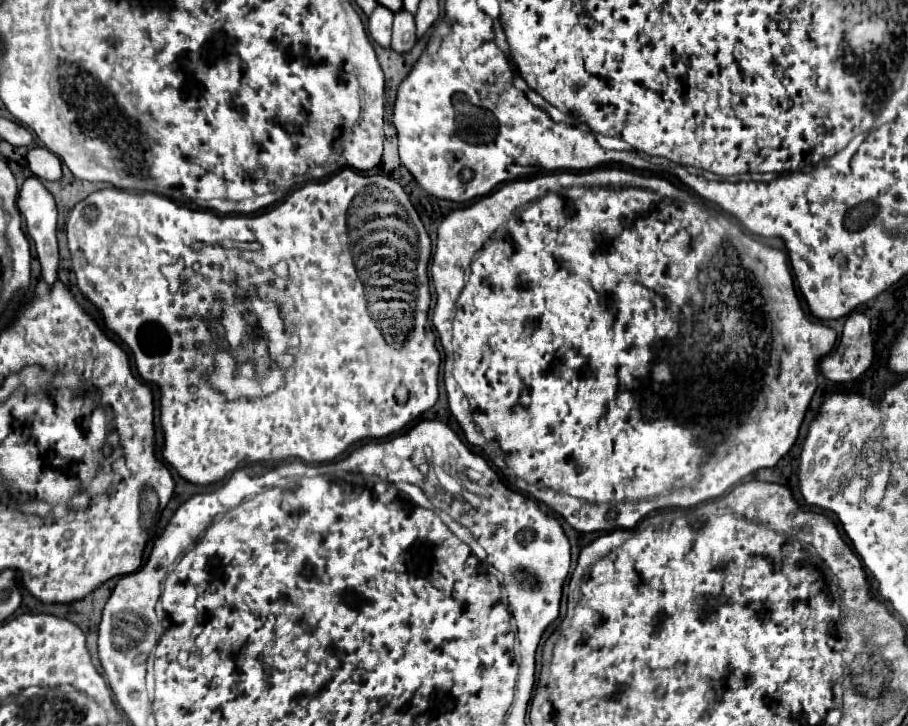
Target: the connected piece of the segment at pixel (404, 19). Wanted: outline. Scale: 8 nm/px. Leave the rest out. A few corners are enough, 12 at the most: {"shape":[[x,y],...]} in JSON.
{"shape":[[395,13],[391,49],[409,53],[415,43],[413,15]]}

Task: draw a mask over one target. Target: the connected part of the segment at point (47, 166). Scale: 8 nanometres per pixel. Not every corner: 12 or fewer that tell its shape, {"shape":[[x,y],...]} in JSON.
{"shape":[[33,147],[27,163],[43,181],[61,177],[61,161],[45,147]]}

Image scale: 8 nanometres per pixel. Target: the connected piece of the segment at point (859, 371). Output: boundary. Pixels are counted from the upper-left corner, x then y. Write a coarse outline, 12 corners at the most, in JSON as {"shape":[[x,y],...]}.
{"shape":[[853,311],[837,349],[821,359],[835,383],[863,375],[873,361],[871,321]]}

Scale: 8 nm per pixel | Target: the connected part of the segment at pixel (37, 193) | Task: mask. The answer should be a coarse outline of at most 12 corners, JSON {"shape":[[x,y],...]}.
{"shape":[[25,179],[19,211],[35,243],[43,281],[59,269],[57,207],[39,179]]}

